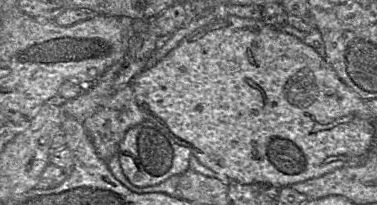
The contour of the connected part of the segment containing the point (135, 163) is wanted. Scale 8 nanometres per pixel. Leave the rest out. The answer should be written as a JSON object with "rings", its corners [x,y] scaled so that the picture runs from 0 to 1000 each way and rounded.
{"rings":[[[387,585],[345,624],[316,702],[313,771],[340,878],[363,912],[419,902],[501,824],[507,737],[446,663],[427,620]]]}

